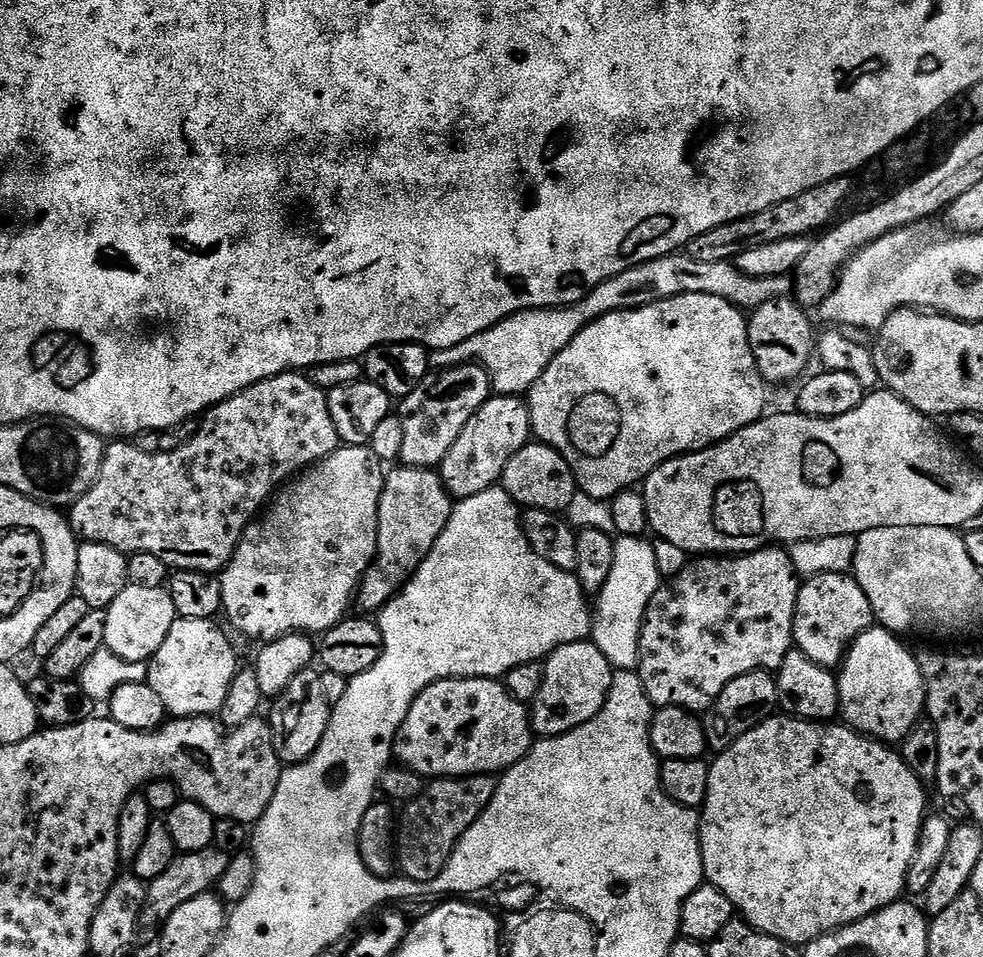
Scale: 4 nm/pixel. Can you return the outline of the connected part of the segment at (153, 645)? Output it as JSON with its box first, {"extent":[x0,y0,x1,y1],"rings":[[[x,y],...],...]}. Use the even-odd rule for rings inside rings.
{"extent":[104,584,178,664],"rings":[[[129,584],[106,609],[104,647],[128,664],[144,664],[166,640],[170,626],[178,619],[172,596],[163,588],[147,589]]]}

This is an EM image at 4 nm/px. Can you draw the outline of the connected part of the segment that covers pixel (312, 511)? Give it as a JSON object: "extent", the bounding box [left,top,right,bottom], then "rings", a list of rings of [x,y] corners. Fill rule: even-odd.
{"extent":[219,444,386,642],"rings":[[[353,444],[341,446],[331,452],[324,460],[319,460],[311,468],[301,471],[291,482],[285,483],[277,491],[274,499],[265,507],[262,515],[253,520],[252,524],[242,534],[238,546],[234,550],[231,562],[219,573],[222,602],[220,603],[223,615],[228,615],[228,620],[244,636],[259,642],[271,642],[282,636],[293,634],[323,634],[336,627],[341,620],[349,615],[348,604],[353,603],[354,597],[360,586],[360,578],[365,570],[376,559],[376,543],[378,542],[378,506],[384,489],[386,475],[385,465],[374,455],[371,447],[354,446]]]}

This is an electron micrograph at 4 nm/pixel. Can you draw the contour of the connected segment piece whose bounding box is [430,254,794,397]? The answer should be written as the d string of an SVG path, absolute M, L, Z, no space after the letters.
M673 254L642 262L598 287L590 289L578 302L564 308L531 308L529 312L519 312L495 324L490 330L470 338L453 348L436 350L431 353L433 369L456 368L459 364L478 362L485 368L492 383L493 393L502 396L523 397L532 385L542 378L546 366L586 326L611 312L621 312L627 308L641 308L666 298L682 294L710 294L722 298L735 308L751 310L770 302L774 297L784 298L793 291L794 284L788 276L774 278L754 278L747 276L731 260L722 262L694 262L687 254Z

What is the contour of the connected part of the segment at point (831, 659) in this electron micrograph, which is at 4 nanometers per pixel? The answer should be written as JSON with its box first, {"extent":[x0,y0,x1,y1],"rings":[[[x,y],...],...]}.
{"extent":[792,574,873,670],"rings":[[[830,574],[805,579],[800,586],[792,638],[795,647],[810,662],[829,670],[836,670],[844,663],[848,649],[859,636],[873,627],[872,607],[858,582],[851,575]]]}

